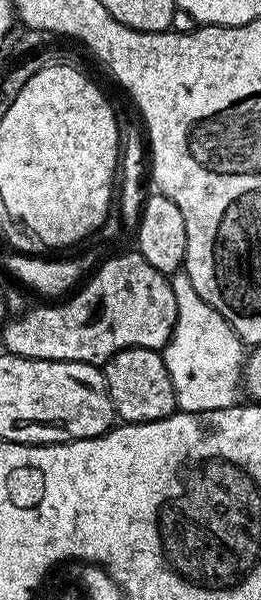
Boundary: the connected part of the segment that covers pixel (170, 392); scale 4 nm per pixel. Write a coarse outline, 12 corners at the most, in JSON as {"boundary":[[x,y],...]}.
{"boundary":[[125,348],[102,372],[120,423],[176,413],[160,351]]}

